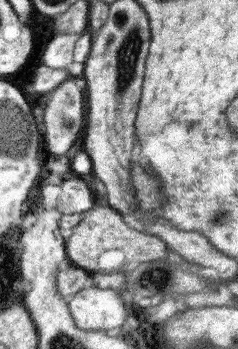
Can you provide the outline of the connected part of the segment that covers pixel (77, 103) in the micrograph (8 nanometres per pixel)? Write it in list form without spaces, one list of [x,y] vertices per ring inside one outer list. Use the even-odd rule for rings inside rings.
[[[76,79],[65,81],[52,92],[42,118],[50,153],[66,155],[78,145],[84,131],[87,110],[86,95],[78,87]]]

